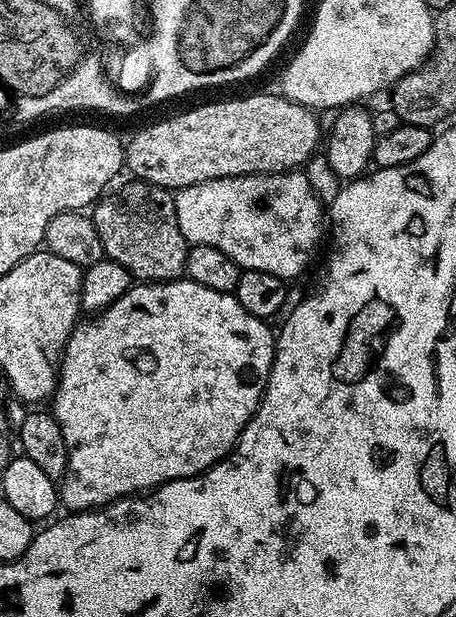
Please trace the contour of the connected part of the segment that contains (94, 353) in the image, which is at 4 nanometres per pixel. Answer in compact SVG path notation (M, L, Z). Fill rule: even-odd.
M177 279L173 281L150 281L147 283L133 284L132 288L127 289L118 299L114 299L114 303L110 303L110 307L100 310L91 319L92 321L81 320L73 329L72 334L68 337L68 341L64 345L64 355L60 358L60 375L56 378L56 392L54 394L54 402L56 401L56 409L54 408L54 416L57 423L62 427L62 439L66 439L66 447L68 448L68 470L64 472L64 476L58 485L58 497L62 502L63 508L68 511L87 511L89 509L102 509L105 505L109 505L111 501L118 501L121 497L132 497L133 495L143 494L145 491L157 489L159 485L170 483L174 479L182 479L183 477L199 477L208 472L211 465L217 465L221 459L227 457L236 447L236 441L242 435L242 431L246 427L246 423L250 423L250 419L255 417L256 408L260 405L260 400L264 397L264 389L268 386L268 373L272 370L272 360L276 354L276 338L273 330L268 330L269 322L262 317L255 317L246 311L246 307L242 307L242 303L238 303L235 293L223 293L222 291L214 291L210 287L202 287L202 283L197 281L189 281L187 279Z

